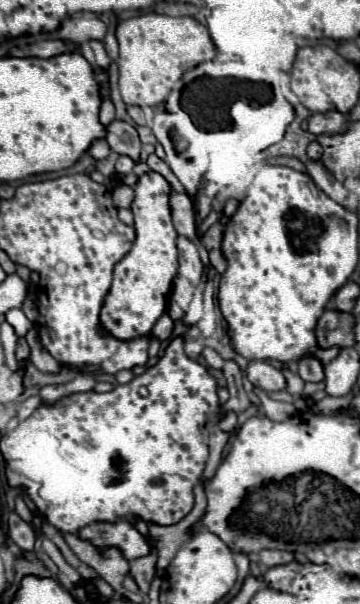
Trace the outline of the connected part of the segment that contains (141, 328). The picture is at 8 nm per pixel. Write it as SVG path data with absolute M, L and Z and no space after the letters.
M144 173L136 183L136 197L132 203L136 241L122 261L114 267L114 281L104 297L100 311L100 327L120 339L136 339L150 333L156 319L166 311L166 301L170 295L174 273L178 271L178 249L176 249L176 229L170 217L170 185L158 173Z

